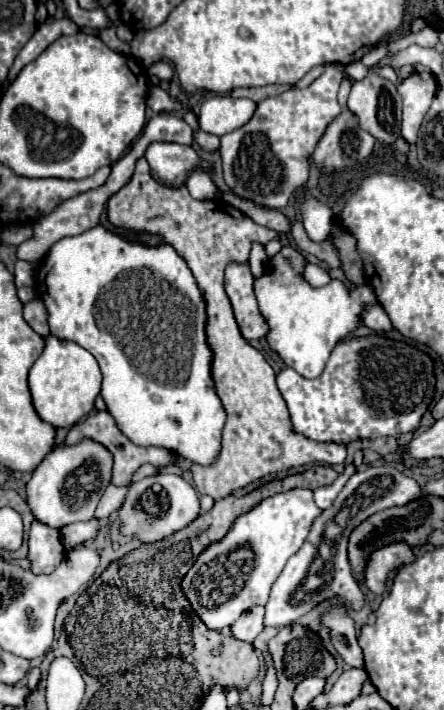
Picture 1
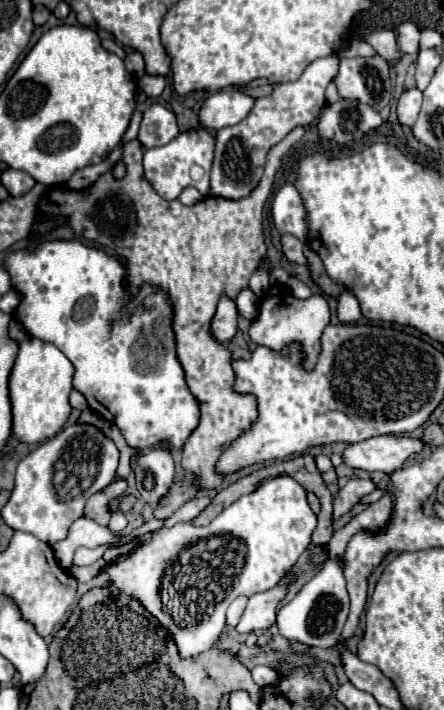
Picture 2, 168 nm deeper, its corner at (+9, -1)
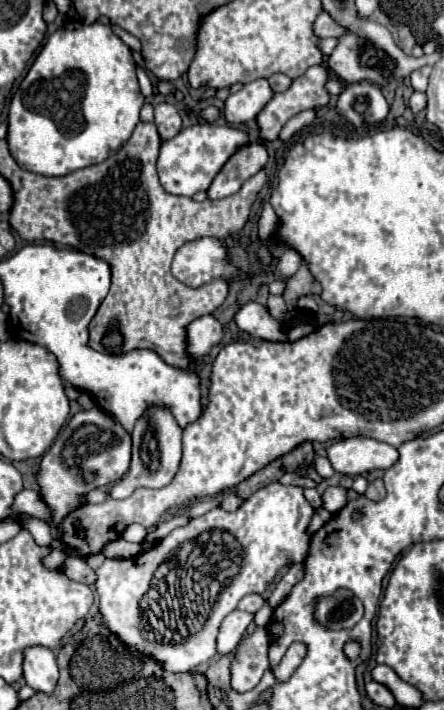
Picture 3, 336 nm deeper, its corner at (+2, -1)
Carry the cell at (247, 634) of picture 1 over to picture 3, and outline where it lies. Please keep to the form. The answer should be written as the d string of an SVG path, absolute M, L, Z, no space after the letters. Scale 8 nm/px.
M246 595L246 597L240 599L238 609L240 611L248 611L248 613L256 613L262 605L264 605L264 597L260 597L260 595Z

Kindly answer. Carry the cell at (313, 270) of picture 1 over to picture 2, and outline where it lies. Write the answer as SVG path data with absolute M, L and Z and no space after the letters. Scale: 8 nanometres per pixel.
M291 277L289 279L289 283L287 283L287 287L291 289L291 293L295 295L295 297L299 297L299 299L305 299L305 297L309 297L311 295L311 289L309 289L309 285L307 283L303 283L301 279L297 279L297 277Z

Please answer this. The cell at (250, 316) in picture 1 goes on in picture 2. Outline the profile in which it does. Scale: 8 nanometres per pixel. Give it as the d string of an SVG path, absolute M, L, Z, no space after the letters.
M223 295L223 299L219 299L219 307L217 307L217 315L213 317L211 323L211 333L215 335L215 339L219 339L221 343L231 341L233 335L237 333L237 305L231 297Z

